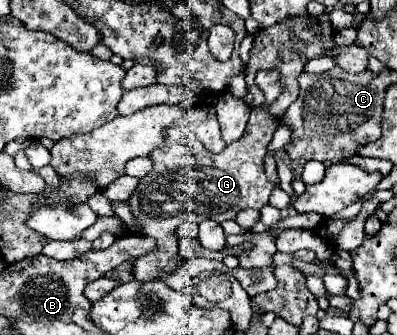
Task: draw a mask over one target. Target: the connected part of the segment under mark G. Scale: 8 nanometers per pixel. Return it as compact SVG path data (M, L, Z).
M252 109L242 139L228 145L218 155L212 155L208 149L204 149L200 145L200 141L196 139L194 131L190 131L190 127L172 125L166 129L166 137L164 137L166 143L148 155L154 163L152 171L140 179L136 191L128 199L130 211L132 211L132 215L136 219L136 227L138 227L136 233L140 237L154 237L156 239L156 247L152 251L148 251L146 255L132 261L132 273L134 273L136 281L142 281L142 283L144 281L156 281L156 279L160 279L162 273L172 273L180 267L182 257L178 255L178 241L176 241L174 231L184 221L200 223L200 221L212 219L212 221L222 223L226 219L236 219L236 213L242 209L262 209L268 203L268 197L274 189L274 183L264 173L264 155L266 155L268 143L272 141L272 133L276 127L278 127L278 119L272 117L266 109Z

